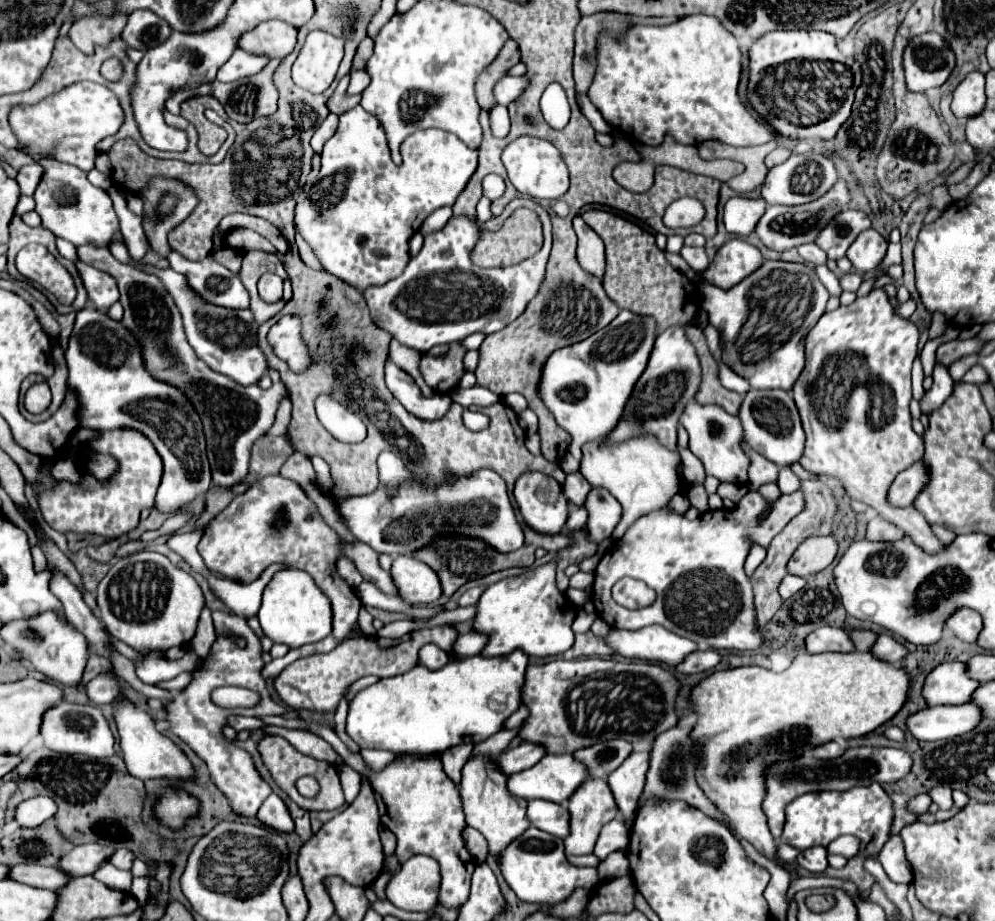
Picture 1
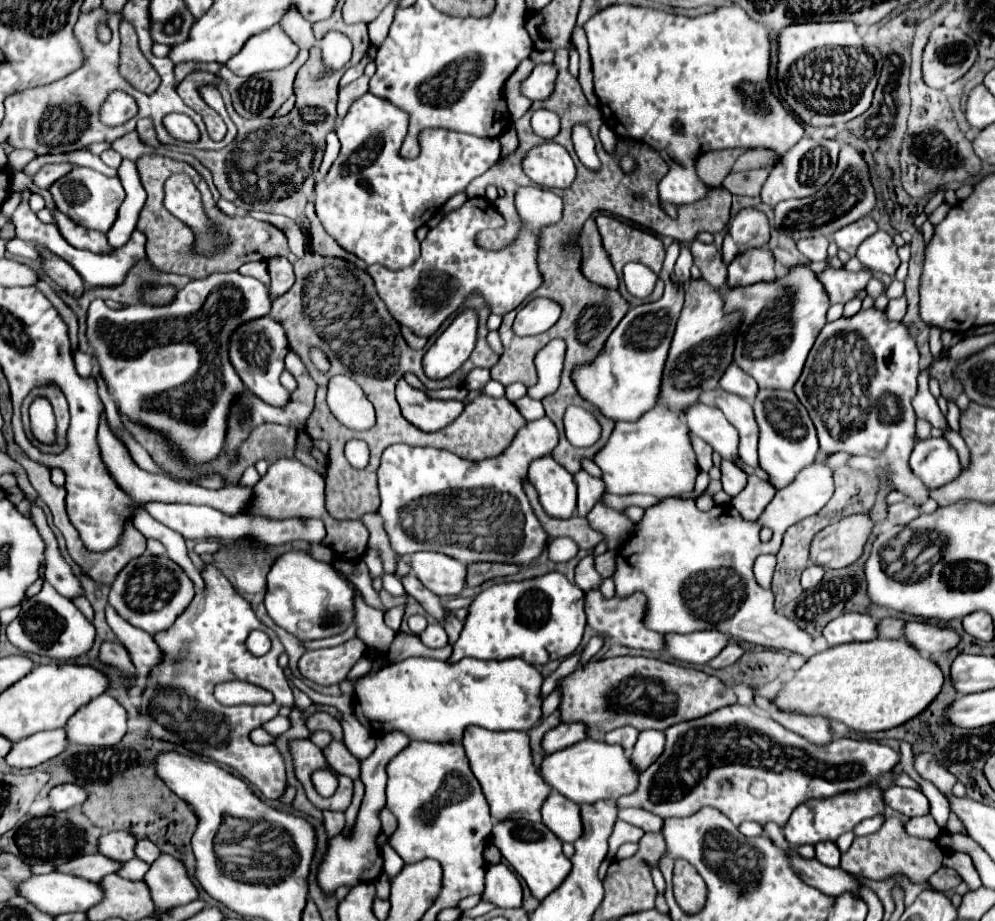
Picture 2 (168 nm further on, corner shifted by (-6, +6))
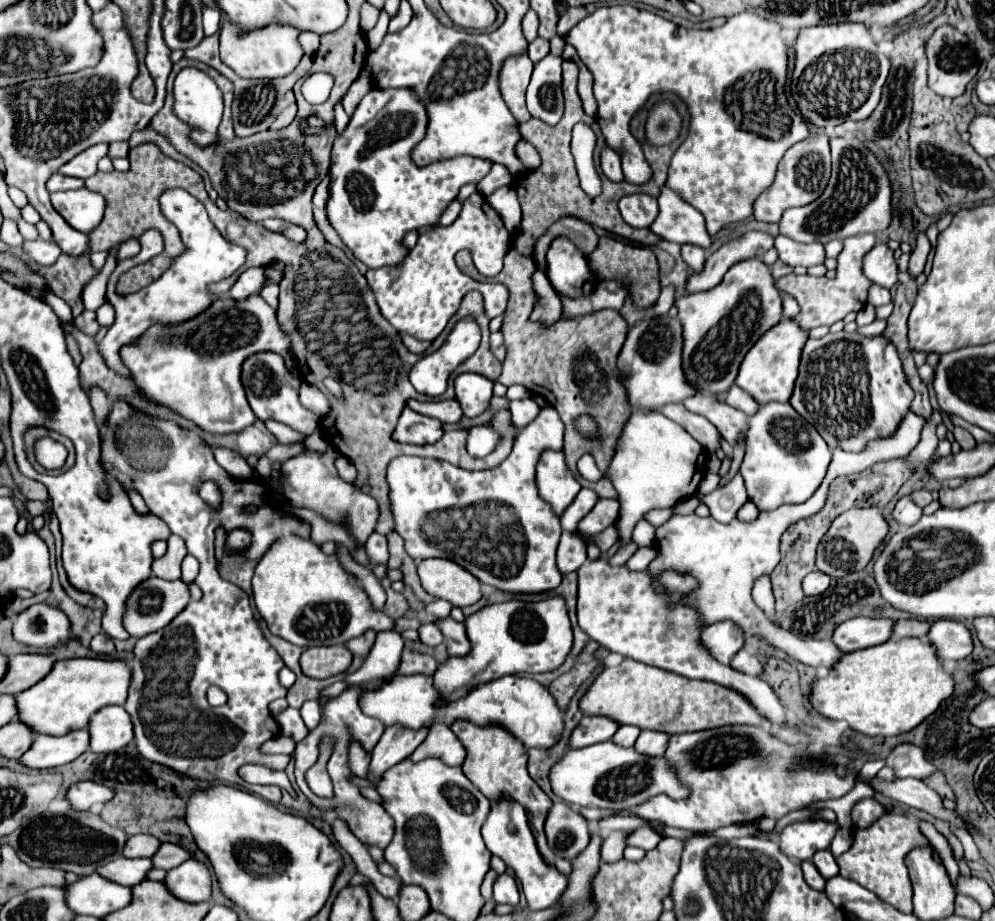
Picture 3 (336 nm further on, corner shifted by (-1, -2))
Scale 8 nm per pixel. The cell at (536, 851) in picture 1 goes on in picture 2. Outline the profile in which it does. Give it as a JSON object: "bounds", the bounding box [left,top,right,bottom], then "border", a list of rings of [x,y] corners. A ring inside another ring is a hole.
{"bounds":[491,820,571,900],"border":[[[501,820],[493,824],[491,836],[493,836],[491,842],[501,850],[503,858],[515,868],[515,872],[527,882],[531,894],[537,900],[543,900],[547,894],[551,894],[571,872],[571,862],[569,858],[565,858],[561,850],[561,840],[543,824]]]}

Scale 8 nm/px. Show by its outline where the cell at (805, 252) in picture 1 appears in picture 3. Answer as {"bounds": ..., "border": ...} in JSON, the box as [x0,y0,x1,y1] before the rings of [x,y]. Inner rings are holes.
{"bounds":[774,236,824,266],"border":[[[776,236],[774,248],[778,250],[778,258],[788,266],[816,266],[824,262],[824,246],[822,244],[798,244],[786,236]]]}

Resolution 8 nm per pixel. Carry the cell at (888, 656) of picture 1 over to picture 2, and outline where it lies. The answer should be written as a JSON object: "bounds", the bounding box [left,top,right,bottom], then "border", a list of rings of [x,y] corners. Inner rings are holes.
{"bounds":[905,622,959,652],"border":[[[909,622],[905,626],[905,640],[911,642],[919,652],[949,652],[959,644],[959,634],[955,628],[933,626],[929,622]]]}

